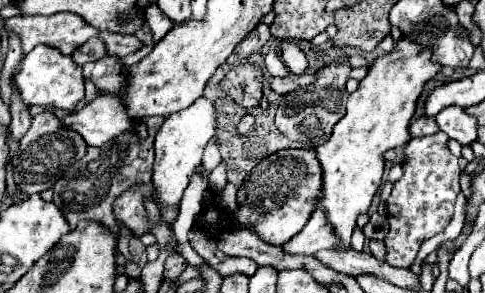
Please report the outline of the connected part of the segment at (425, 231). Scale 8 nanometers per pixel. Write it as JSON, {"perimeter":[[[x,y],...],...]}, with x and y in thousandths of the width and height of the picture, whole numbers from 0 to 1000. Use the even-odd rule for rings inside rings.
{"perimeter":[[[901,451],[893,464],[852,471],[835,498],[831,601],[810,628],[810,655],[798,683],[802,792],[794,805],[794,887],[810,908],[843,915],[856,894],[868,833],[913,792],[934,737],[951,573],[942,567],[942,539],[926,519],[922,478],[918,451]]]}

